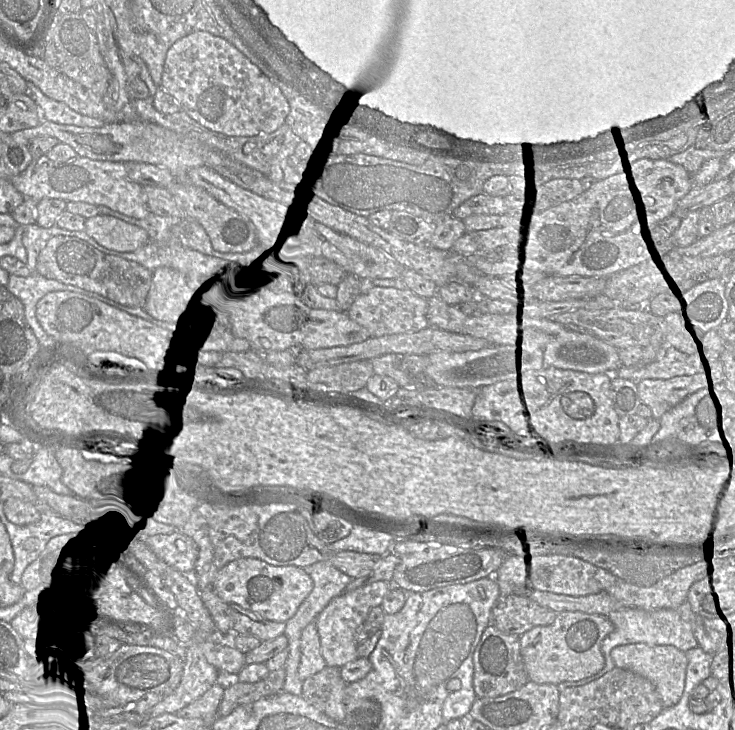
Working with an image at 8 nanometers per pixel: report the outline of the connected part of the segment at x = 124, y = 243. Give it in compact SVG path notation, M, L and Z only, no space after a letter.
M109 215L86 219L84 231L102 246L119 252L133 252L149 242L143 228Z

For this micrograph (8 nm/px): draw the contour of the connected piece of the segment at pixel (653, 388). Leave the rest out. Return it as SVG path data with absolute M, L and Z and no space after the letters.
M692 376L671 379L645 379L638 383L639 396L643 404L649 406L653 418L659 419L688 396L707 390L707 381L698 381Z

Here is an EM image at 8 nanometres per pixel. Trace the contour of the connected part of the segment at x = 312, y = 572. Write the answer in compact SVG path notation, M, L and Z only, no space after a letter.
M319 561L310 566L304 567L304 570L310 575L314 582L314 587L309 596L300 605L296 614L286 622L286 628L284 635L288 639L288 650L289 656L285 663L286 668L286 679L283 686L283 691L296 695L302 695L303 681L299 677L298 669L301 659L301 635L304 628L310 624L312 621L316 621L317 616L322 612L322 610L329 604L329 602L344 593L347 585L355 578L351 578L345 573L341 572L335 566L333 566L329 561Z

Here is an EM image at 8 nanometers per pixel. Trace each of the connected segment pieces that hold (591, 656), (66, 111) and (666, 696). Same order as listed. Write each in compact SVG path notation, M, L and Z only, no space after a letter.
M563 611L552 624L533 627L520 636L520 652L529 680L558 685L598 673L605 666L602 642L613 630L608 616L581 611Z
M29 84L28 93L39 107L42 120L90 128L100 128L105 124L99 119L85 116L72 110L62 102L48 98L38 88L30 86Z
M634 643L616 646L610 655L616 667L649 680L655 687L663 708L673 707L680 701L685 688L688 664L685 652L671 645Z

